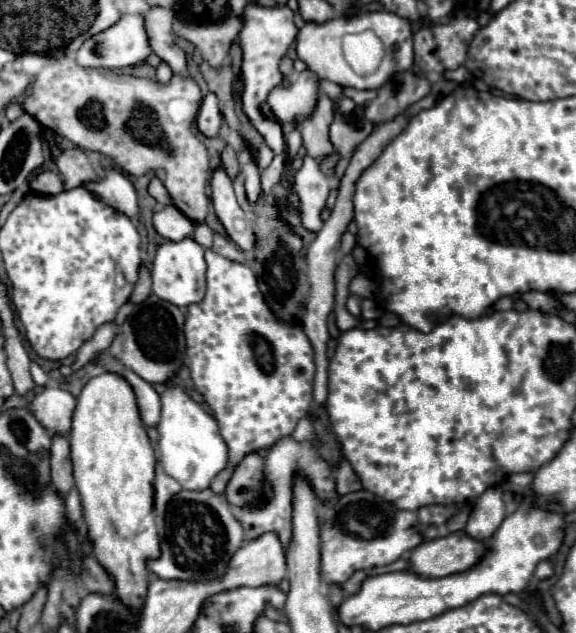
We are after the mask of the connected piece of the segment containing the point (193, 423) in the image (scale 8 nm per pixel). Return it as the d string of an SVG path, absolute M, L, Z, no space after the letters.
M174 379L164 381L164 393L160 393L162 411L160 421L156 425L158 431L158 449L160 449L160 465L164 473L176 479L182 489L202 491L208 489L212 479L228 465L228 445L220 437L220 429L216 419L198 405L182 385Z

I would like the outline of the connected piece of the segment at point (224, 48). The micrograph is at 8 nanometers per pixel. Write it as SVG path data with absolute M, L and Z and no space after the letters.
M176 15L172 31L174 35L178 35L178 38L188 40L200 49L204 59L214 69L220 69L228 61L228 49L232 41L238 37L240 27L242 19L234 15L212 25L192 25Z

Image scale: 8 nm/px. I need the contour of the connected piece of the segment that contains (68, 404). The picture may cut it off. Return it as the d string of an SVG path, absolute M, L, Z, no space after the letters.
M47 385L36 393L27 407L46 431L68 435L76 407L76 399L70 392Z

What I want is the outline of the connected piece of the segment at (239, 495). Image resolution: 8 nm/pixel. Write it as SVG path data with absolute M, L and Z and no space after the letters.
M258 453L246 455L234 469L228 485L226 499L232 507L258 505L260 503L260 485L264 479L264 461Z

